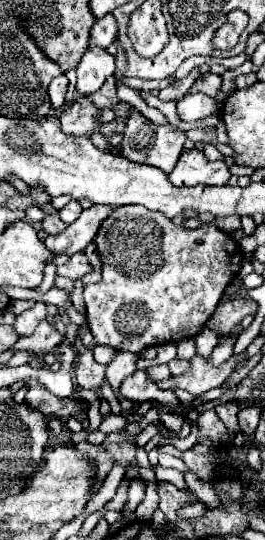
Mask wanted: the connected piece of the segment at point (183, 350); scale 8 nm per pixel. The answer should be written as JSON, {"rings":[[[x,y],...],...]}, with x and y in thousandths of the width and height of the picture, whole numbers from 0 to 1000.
{"rings":[[[702,626],[672,633],[672,663],[725,663],[740,656],[732,626]]]}

